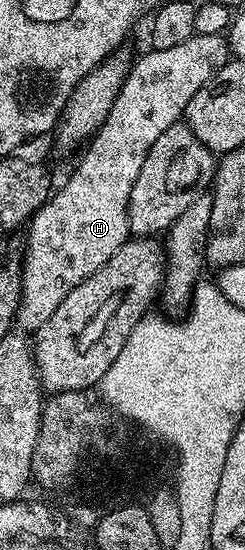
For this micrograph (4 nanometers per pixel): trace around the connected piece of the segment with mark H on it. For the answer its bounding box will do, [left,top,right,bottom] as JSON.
[17,34,229,332]

